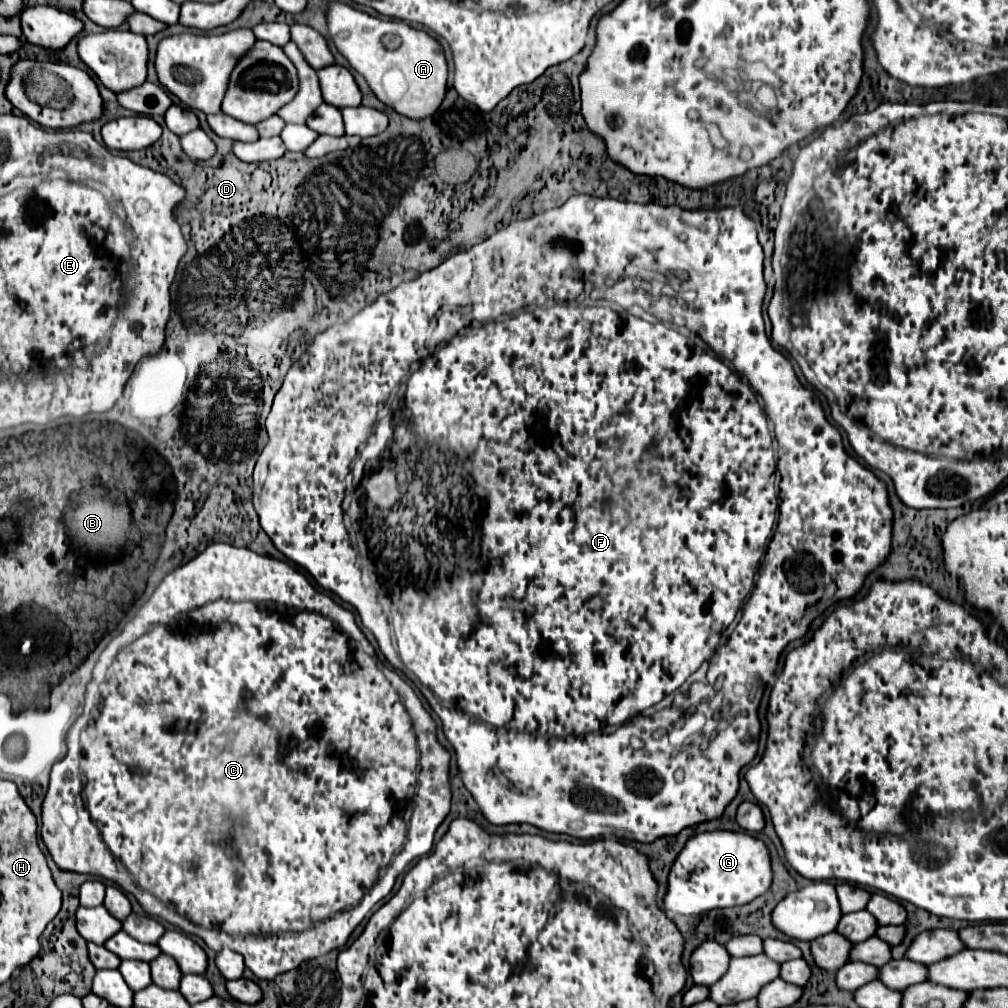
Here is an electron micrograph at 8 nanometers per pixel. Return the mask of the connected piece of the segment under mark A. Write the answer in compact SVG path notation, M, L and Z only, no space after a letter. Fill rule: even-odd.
M334 2L328 8L328 28L336 48L348 58L352 68L366 78L368 86L380 102L412 120L424 120L440 108L446 96L448 64L440 42L430 34L416 30L400 20L372 18L366 12L344 6L340 2ZM386 34L400 36L402 44L394 50L386 48L382 44L382 38Z

